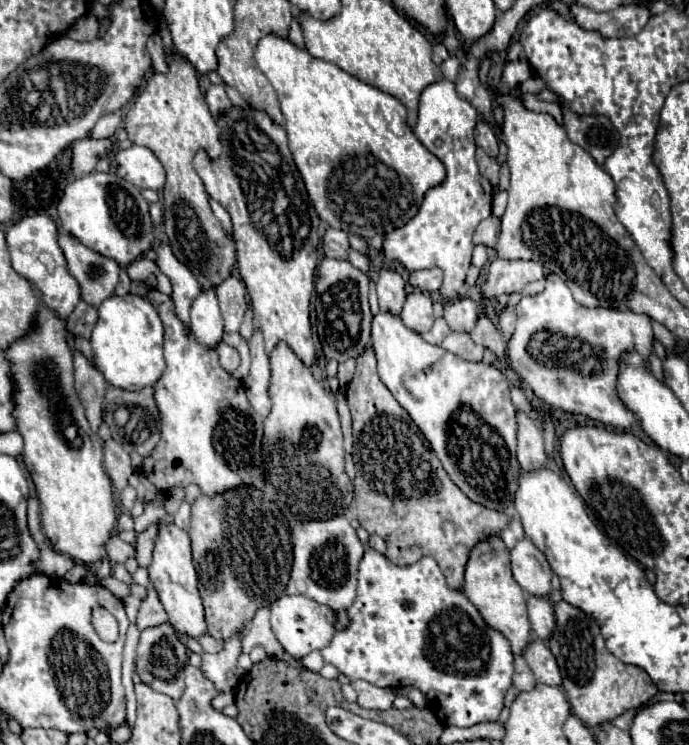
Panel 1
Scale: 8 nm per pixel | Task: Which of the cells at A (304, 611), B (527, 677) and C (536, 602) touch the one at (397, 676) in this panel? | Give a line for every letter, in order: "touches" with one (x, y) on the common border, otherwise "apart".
A: touches (329, 640)
B: touches (513, 670)
C: apart

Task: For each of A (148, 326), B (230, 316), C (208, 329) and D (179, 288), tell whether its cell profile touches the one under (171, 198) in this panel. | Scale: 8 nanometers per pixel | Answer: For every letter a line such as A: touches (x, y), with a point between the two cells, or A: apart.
A: apart
B: touches (224, 279)
C: touches (208, 287)
D: touches (184, 264)

